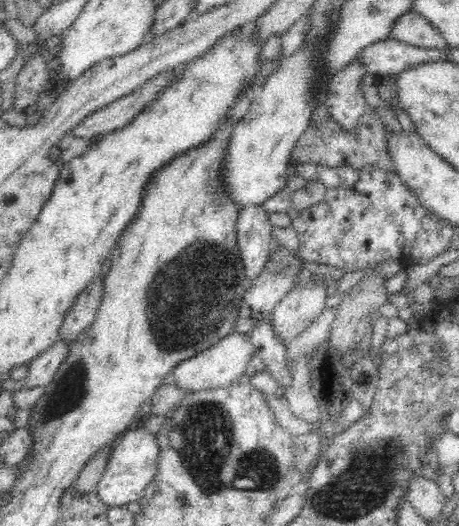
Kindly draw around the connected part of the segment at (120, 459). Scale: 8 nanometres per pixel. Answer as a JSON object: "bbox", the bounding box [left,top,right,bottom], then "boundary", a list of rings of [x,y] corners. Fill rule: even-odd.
{"bbox":[95,424,159,507],"boundary":[[[135,424],[117,438],[111,451],[107,467],[96,486],[95,491],[99,499],[110,507],[123,506],[127,502],[139,500],[143,496],[143,488],[153,480],[157,473],[159,446],[156,435],[149,434],[140,424]]]}

